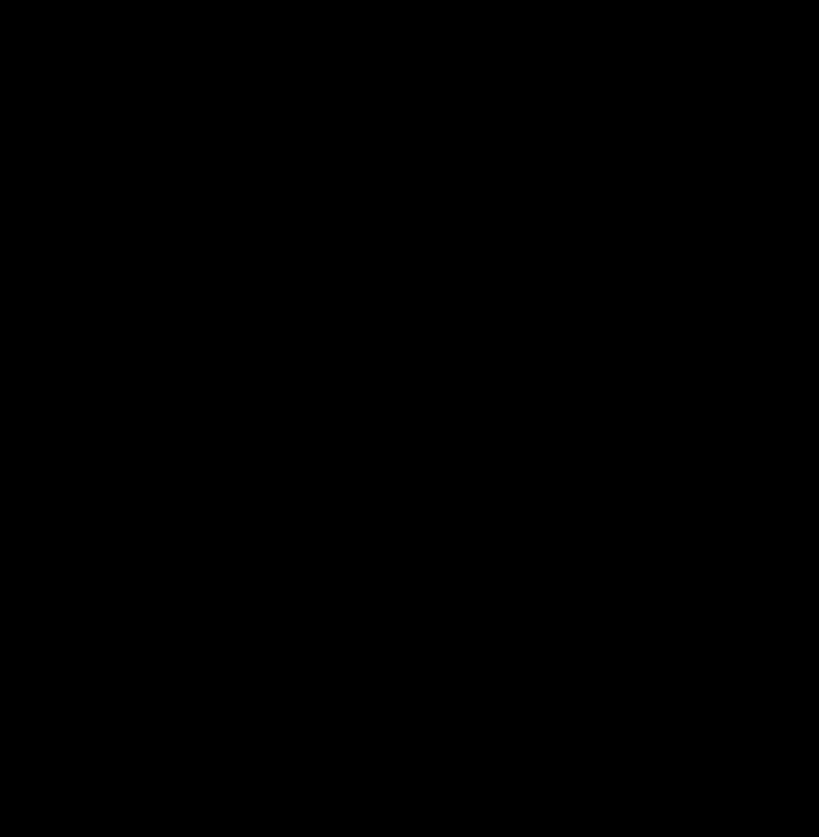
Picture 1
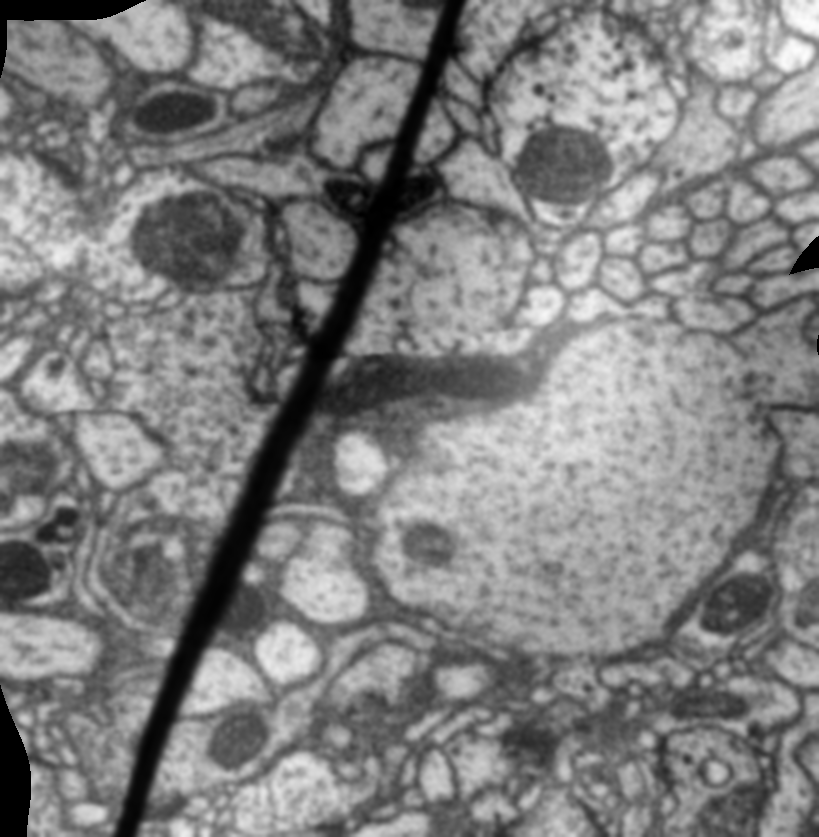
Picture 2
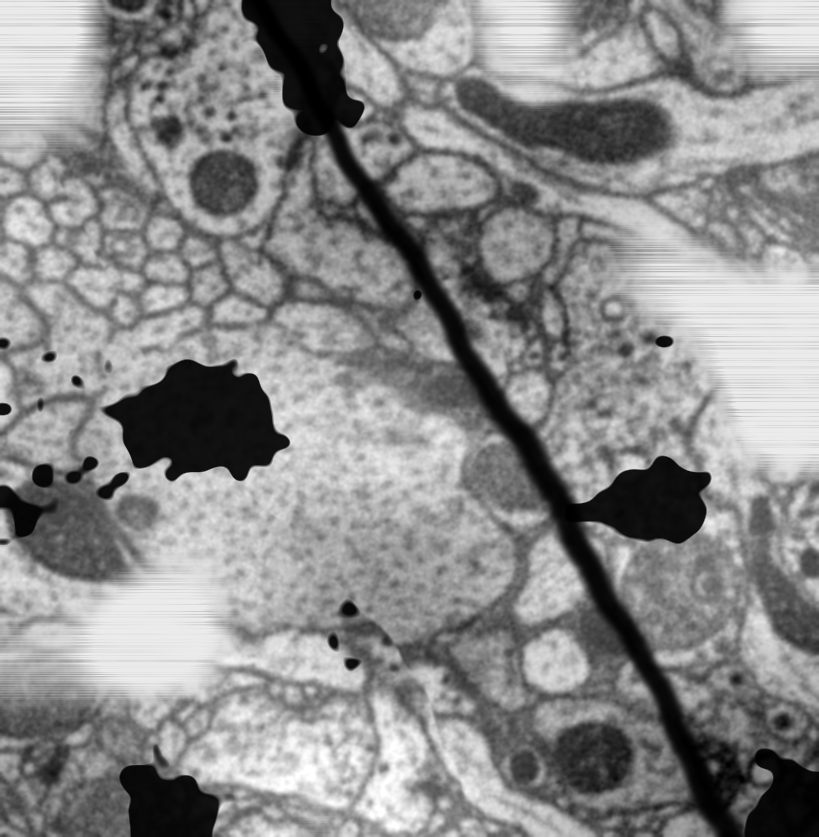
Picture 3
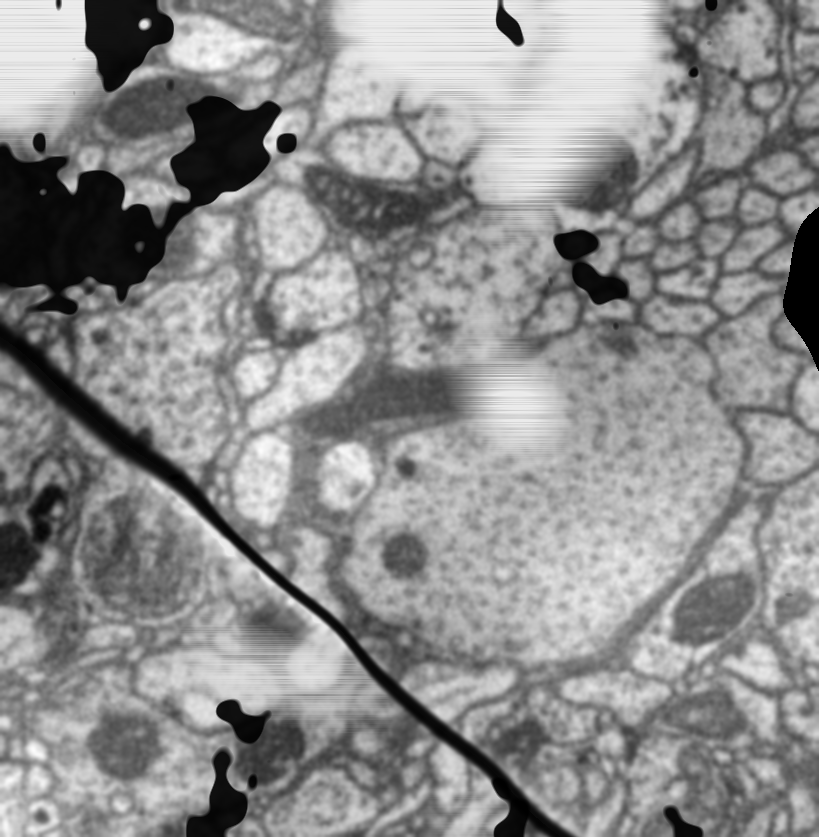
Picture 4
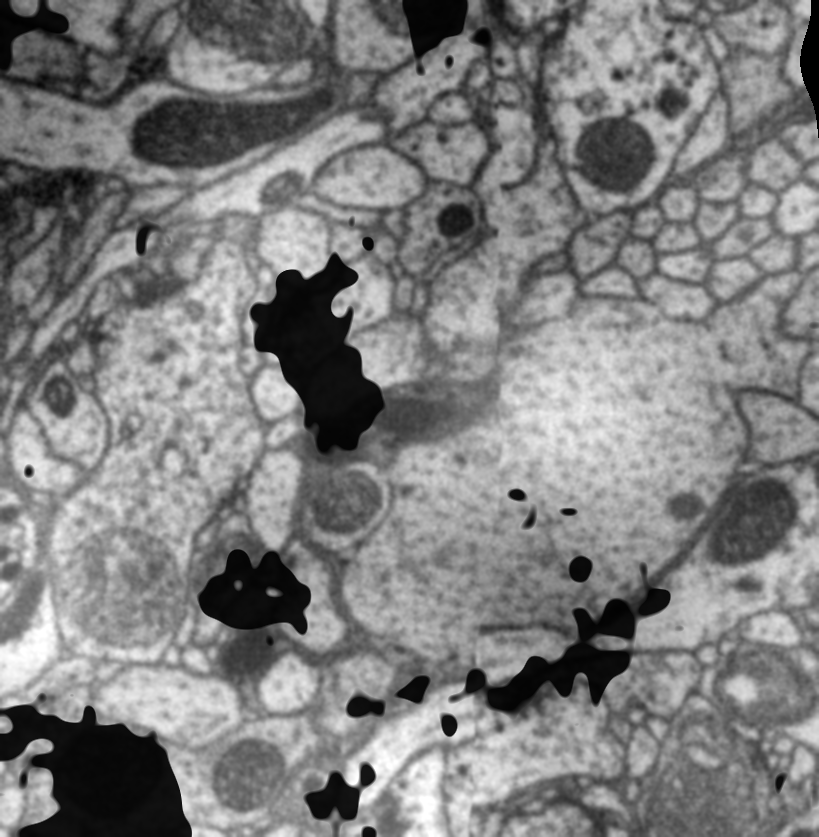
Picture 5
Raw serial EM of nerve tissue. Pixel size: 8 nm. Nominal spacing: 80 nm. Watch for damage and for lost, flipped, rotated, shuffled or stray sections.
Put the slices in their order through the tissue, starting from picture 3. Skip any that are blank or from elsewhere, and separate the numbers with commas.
3, 5, 4, 2

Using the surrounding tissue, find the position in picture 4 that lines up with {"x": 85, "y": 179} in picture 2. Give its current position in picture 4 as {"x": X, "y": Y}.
{"x": 64, "y": 176}

